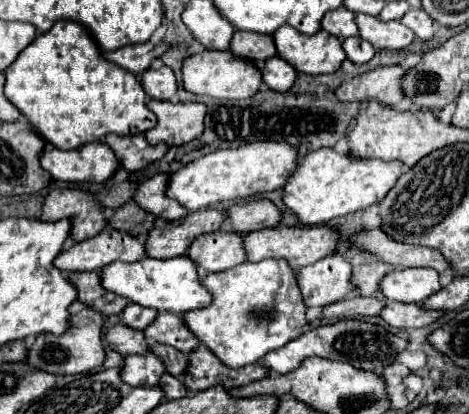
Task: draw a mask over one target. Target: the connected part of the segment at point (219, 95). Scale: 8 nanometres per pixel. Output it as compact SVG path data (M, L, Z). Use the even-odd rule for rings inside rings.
M203 51L183 61L183 87L195 95L209 95L215 99L249 99L261 87L261 71L247 59L235 57L229 51Z

